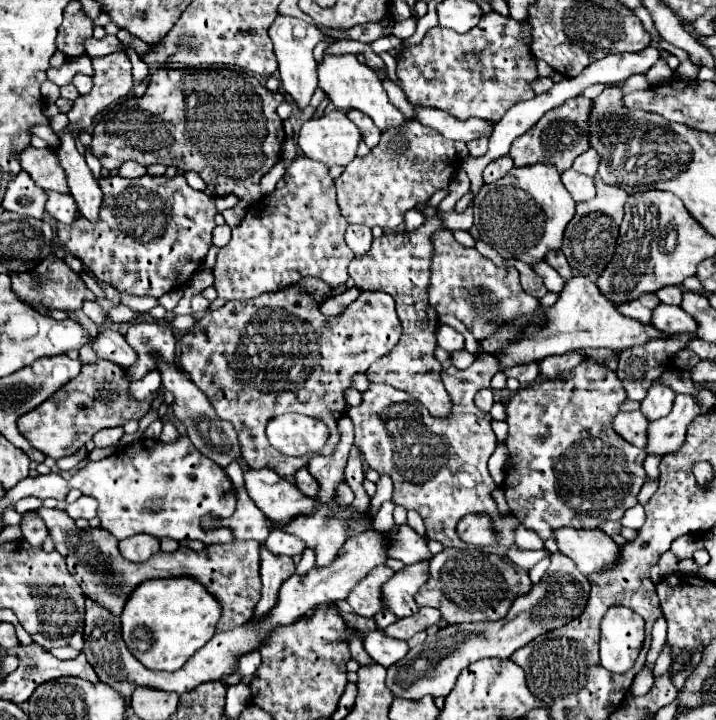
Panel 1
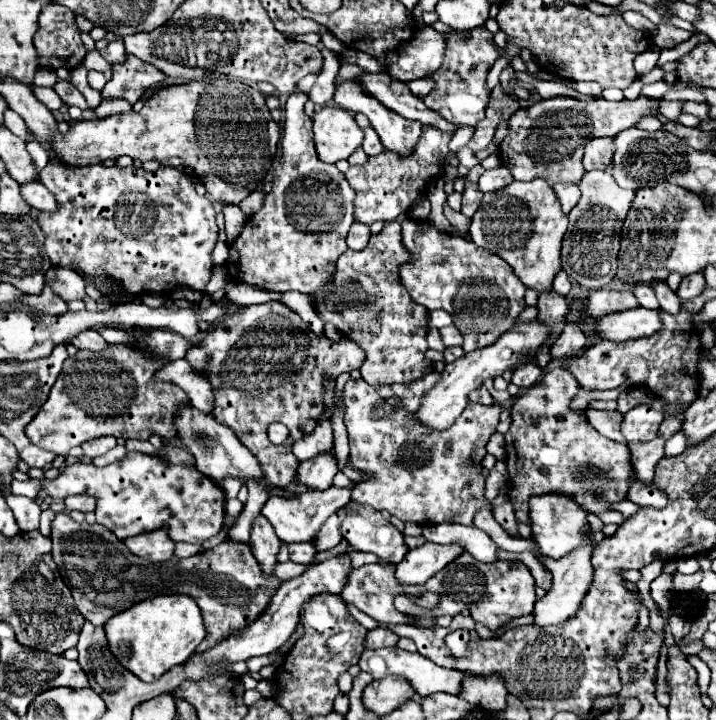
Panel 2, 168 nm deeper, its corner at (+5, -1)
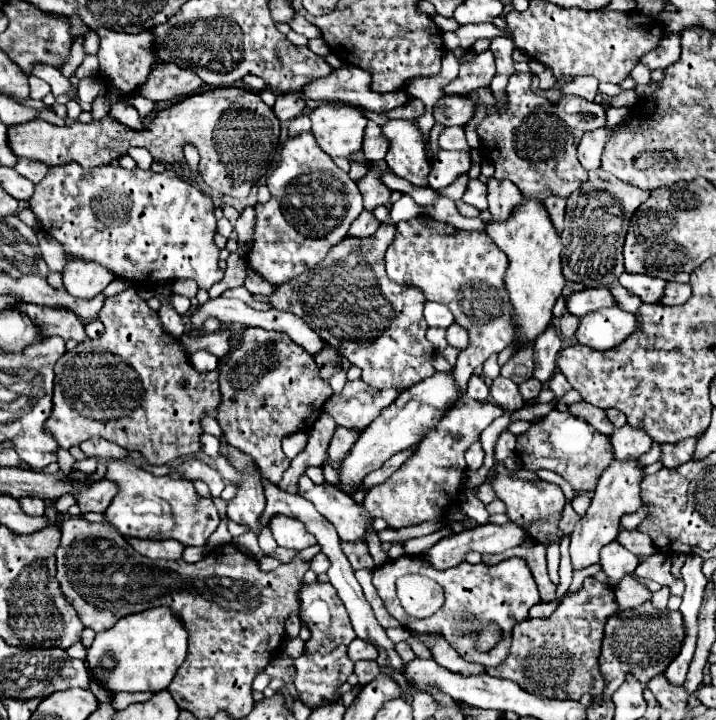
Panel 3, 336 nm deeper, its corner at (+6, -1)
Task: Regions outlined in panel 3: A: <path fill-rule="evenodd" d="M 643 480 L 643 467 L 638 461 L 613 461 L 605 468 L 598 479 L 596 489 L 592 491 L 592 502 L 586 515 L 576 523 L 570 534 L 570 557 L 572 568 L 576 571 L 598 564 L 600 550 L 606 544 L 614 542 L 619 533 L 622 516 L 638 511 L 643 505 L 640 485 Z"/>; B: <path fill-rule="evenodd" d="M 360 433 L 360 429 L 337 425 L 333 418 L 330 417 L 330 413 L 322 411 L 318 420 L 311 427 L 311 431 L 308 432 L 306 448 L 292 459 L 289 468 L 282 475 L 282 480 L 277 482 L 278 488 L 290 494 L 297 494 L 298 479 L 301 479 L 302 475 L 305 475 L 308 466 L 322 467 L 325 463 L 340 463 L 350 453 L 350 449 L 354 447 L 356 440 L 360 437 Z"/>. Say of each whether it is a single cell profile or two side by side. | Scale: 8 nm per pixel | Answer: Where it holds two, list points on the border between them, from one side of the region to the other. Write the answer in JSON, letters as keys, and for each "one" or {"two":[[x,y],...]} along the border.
{"A":"one","B":{"two":[[337,425],[326,449],[326,462]]}}

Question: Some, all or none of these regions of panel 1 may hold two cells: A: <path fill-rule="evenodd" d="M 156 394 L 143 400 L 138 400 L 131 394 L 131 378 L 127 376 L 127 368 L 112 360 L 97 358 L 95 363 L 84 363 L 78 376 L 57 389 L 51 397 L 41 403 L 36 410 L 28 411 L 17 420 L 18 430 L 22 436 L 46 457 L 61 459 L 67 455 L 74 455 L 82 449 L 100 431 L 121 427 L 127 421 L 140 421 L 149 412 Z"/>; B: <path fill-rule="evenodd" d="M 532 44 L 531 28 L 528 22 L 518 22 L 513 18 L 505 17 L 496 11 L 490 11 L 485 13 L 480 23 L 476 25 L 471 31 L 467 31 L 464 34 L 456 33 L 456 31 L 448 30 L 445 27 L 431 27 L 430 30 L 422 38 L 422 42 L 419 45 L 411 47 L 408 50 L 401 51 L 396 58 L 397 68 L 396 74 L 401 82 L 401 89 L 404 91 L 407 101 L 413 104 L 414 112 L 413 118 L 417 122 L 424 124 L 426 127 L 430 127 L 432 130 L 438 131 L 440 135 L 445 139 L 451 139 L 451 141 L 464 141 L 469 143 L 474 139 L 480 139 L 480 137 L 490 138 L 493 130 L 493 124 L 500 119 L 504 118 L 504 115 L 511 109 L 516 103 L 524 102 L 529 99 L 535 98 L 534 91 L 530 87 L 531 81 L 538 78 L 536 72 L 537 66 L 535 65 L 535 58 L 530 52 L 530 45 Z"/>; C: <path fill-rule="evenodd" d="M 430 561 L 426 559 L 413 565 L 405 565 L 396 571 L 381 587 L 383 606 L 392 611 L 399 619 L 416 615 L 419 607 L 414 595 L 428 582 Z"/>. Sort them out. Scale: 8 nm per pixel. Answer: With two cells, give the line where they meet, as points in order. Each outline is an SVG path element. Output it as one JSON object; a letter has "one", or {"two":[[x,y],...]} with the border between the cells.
{"A":"one","B":{"two":[[413,104],[434,106],[460,119],[474,116],[485,118],[492,124]]},"C":"one"}

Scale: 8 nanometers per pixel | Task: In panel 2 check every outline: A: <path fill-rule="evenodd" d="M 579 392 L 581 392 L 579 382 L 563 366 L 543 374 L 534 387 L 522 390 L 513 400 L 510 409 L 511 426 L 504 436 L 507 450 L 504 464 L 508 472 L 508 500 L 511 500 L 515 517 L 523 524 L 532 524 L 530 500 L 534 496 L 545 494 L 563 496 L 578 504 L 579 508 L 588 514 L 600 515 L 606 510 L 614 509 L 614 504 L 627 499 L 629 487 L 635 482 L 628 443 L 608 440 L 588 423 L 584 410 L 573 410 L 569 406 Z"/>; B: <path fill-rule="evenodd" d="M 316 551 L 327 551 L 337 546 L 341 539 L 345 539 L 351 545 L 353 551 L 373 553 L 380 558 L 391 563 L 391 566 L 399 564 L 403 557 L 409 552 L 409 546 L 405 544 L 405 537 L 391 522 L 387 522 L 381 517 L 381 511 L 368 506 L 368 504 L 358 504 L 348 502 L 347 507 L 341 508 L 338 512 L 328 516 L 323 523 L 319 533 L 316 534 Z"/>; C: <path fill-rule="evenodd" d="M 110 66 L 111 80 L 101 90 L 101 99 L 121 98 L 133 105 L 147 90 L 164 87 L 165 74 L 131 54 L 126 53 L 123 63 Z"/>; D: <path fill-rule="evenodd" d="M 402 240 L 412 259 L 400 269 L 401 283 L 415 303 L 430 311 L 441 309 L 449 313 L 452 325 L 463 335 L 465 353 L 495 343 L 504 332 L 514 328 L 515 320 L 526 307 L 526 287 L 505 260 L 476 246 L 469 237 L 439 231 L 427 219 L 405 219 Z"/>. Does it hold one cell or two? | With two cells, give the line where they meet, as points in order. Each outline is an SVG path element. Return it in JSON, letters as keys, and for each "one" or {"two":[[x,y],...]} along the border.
{"A":"one","B":{"two":[[346,507],[342,522],[339,525],[343,538]]},"C":"one","D":"one"}

